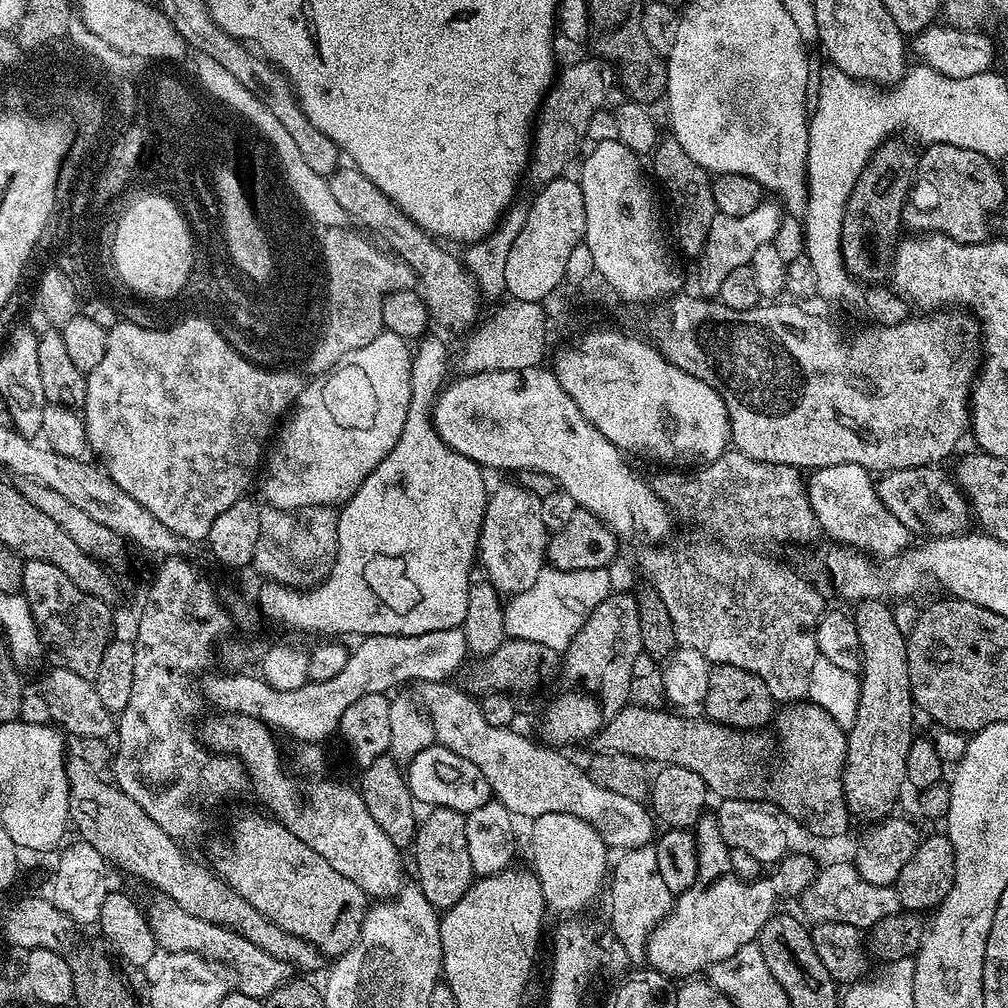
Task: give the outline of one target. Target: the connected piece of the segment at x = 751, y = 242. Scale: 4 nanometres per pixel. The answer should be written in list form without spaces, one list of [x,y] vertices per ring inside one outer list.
[[[776,202],[760,204],[758,210],[754,210],[754,214],[742,214],[742,218],[730,218],[717,214],[714,222],[710,222],[708,241],[704,251],[698,257],[701,288],[699,291],[708,298],[719,297],[726,274],[730,274],[730,270],[736,269],[737,266],[751,264],[761,244],[770,244],[775,241],[781,219],[782,208]]]

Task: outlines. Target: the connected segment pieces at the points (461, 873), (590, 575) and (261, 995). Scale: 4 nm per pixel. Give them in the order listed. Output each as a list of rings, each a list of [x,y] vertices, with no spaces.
[[[433,807],[428,817],[419,821],[416,829],[416,880],[415,883],[424,892],[426,902],[433,904],[437,910],[447,910],[453,908],[466,894],[466,890],[474,882],[474,873],[470,866],[470,846],[466,846],[466,822],[465,813],[449,808]]]
[[[551,566],[541,567],[536,580],[526,590],[515,593],[512,601],[504,604],[504,635],[514,639],[529,639],[530,642],[542,643],[543,646],[563,650],[582,630],[586,618],[597,608],[607,596],[611,596],[613,588],[610,582],[610,574],[607,568],[595,568],[594,570],[558,570]]]
[[[160,894],[156,898],[152,905],[147,905],[146,915],[156,943],[165,953],[197,952],[200,956],[231,968],[235,973],[234,980],[238,990],[258,1001],[263,1001],[274,990],[293,979],[292,965],[282,958],[274,958],[274,954],[266,954],[262,946],[254,946],[254,942],[242,938],[242,934],[231,932],[228,928],[211,924],[202,918],[194,918],[194,914],[186,914],[186,910],[182,910],[182,906],[178,906],[178,902],[168,896]]]

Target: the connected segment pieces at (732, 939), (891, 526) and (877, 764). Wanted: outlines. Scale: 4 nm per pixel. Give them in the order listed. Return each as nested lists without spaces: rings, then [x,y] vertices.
[[[705,814],[700,817],[694,829],[696,853],[698,854],[698,878],[690,890],[675,897],[674,907],[668,917],[657,924],[656,929],[648,935],[646,953],[647,967],[653,968],[664,976],[673,978],[692,978],[703,973],[713,964],[729,960],[742,946],[753,943],[759,937],[762,926],[774,915],[777,915],[780,900],[792,900],[804,895],[804,891],[816,881],[818,864],[808,856],[789,854],[771,869],[772,872],[761,875],[757,880],[738,878],[734,866],[730,866],[730,848],[718,830],[715,815]]]
[[[854,462],[835,464],[825,468],[817,468],[807,477],[808,497],[810,506],[820,523],[821,533],[829,536],[832,542],[840,546],[855,548],[857,552],[863,552],[880,562],[891,562],[905,549],[909,547],[910,533],[886,506],[882,506],[882,498],[878,498],[873,473],[867,468],[858,466]]]
[[[883,599],[862,600],[855,605],[854,619],[857,626],[859,655],[861,658],[858,679],[860,681],[860,693],[858,694],[858,706],[854,714],[852,727],[847,729],[848,749],[846,750],[846,762],[844,763],[844,796],[848,800],[848,810],[853,817],[867,822],[879,822],[893,811],[896,799],[900,791],[906,788],[907,754],[914,739],[912,732],[912,712],[914,713],[914,701],[912,687],[910,686],[910,670],[906,658],[906,635],[898,628],[895,622],[895,614],[891,607],[886,606]]]

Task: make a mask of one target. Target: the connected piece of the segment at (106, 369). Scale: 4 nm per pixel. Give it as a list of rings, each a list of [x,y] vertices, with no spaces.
[[[211,319],[184,320],[173,323],[171,327],[176,331],[176,338],[168,334],[168,326],[148,327],[146,346],[152,346],[152,348],[138,348],[138,326],[134,324],[121,322],[109,328],[106,338],[106,354],[102,354],[102,362],[98,362],[98,366],[94,366],[94,370],[87,373],[86,398],[82,405],[82,415],[88,435],[88,447],[104,459],[103,467],[111,480],[119,488],[126,490],[130,498],[134,498],[136,502],[142,502],[142,506],[146,506],[146,510],[150,510],[150,514],[154,514],[154,518],[158,518],[162,526],[166,526],[168,530],[174,530],[174,534],[179,536],[181,541],[200,540],[204,542],[210,534],[210,526],[214,526],[214,518],[218,518],[222,510],[234,506],[234,502],[245,499],[247,492],[244,491],[251,486],[252,475],[255,472],[257,475],[262,468],[262,457],[266,452],[264,439],[268,435],[268,439],[273,435],[282,417],[295,405],[300,396],[300,382],[296,376],[273,375],[249,368],[245,358],[230,348],[225,338],[222,338],[219,327]]]

